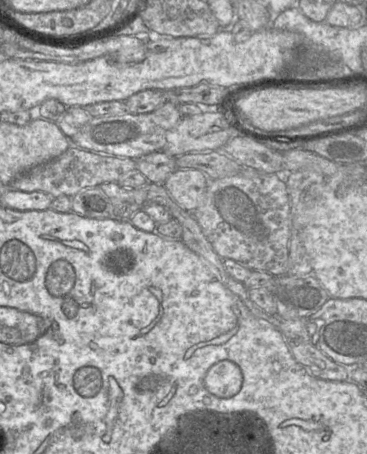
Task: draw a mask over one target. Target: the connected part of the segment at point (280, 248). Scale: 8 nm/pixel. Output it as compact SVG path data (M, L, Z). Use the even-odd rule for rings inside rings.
M243 169L240 174L209 181L206 192L201 199L201 204L192 212L192 214L201 227L203 234L206 236L208 241L212 244L214 250L222 259L232 259L249 268L250 270L268 272L274 277L287 274L289 243L291 240L291 206L287 186L283 178L283 175L286 174L287 173L284 172L269 174L257 171L255 169Z

